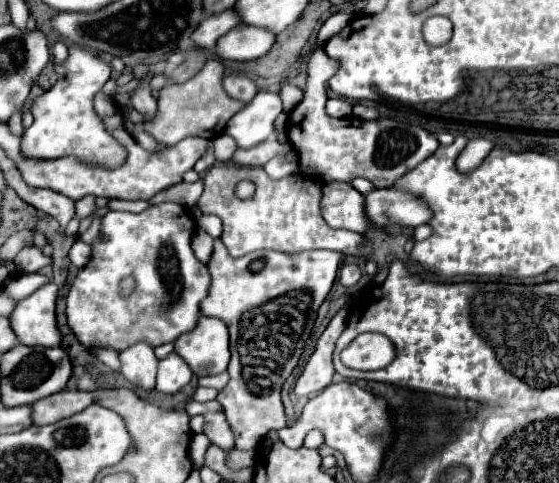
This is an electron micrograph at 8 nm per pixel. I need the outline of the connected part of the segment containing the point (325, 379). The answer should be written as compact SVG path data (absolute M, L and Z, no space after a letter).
M344 307L332 317L326 331L320 335L320 339L316 343L316 351L312 353L312 357L308 359L302 375L296 381L294 393L298 397L320 393L322 389L326 389L332 383L332 375L334 375L332 351L334 351L336 339L340 337L340 333L346 327L346 317L348 317L348 309Z

